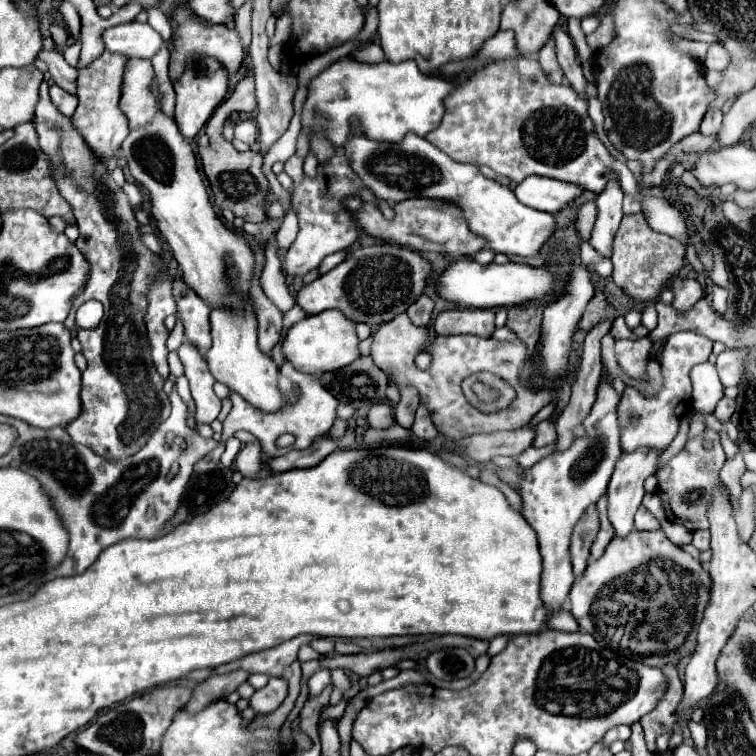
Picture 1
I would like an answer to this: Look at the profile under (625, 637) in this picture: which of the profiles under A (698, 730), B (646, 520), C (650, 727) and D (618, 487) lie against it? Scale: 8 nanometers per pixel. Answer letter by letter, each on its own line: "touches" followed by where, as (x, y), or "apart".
A: apart
B: touches (647, 530)
C: touches (668, 663)
D: touches (625, 537)

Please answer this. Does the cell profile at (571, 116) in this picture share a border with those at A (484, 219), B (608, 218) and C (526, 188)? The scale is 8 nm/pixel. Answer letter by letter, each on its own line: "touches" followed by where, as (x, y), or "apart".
A: touches (449, 155)
B: touches (608, 181)
C: touches (553, 179)

